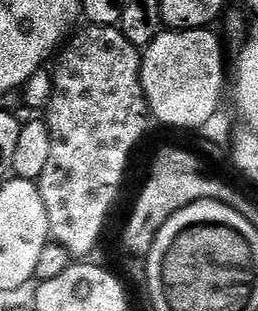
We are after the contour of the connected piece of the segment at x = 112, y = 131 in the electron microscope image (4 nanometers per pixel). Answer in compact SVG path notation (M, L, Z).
M89 24L84 28L86 30L82 34L74 33L64 43L56 59L57 67L51 70L53 91L49 105L43 111L43 120L51 132L51 157L43 176L36 181L43 196L43 208L47 208L50 239L67 248L69 255L77 260L88 259L89 253L100 244L105 221L125 182L129 157L151 123L149 105L141 83L142 51L133 46L117 26Z

